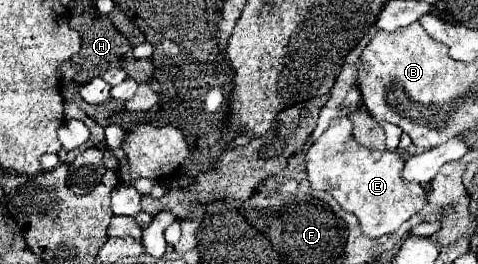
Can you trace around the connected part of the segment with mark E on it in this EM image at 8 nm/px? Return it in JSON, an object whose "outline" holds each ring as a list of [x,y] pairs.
{"outline":[[[347,115],[335,117],[327,131],[313,143],[305,155],[305,171],[313,189],[331,193],[339,205],[359,217],[361,229],[369,237],[393,233],[415,211],[425,205],[425,191],[421,185],[407,185],[401,181],[403,159],[391,151],[369,151],[353,137],[353,123]]]}

